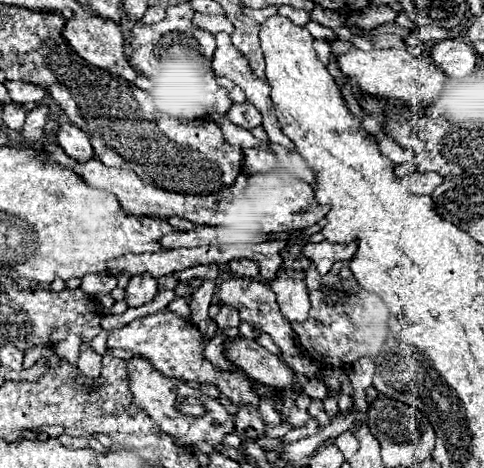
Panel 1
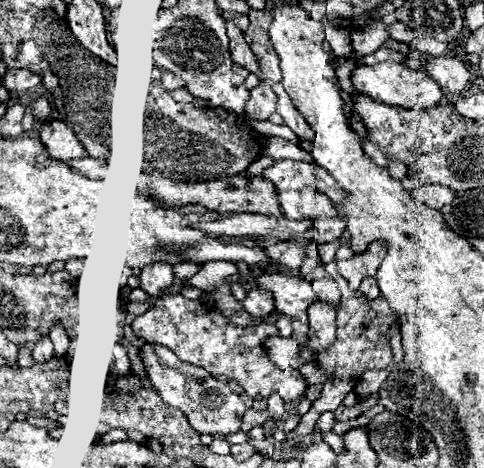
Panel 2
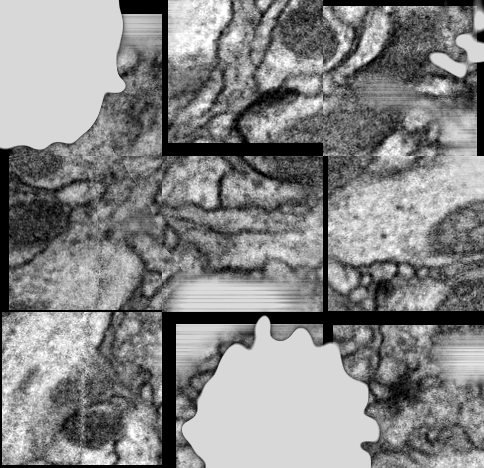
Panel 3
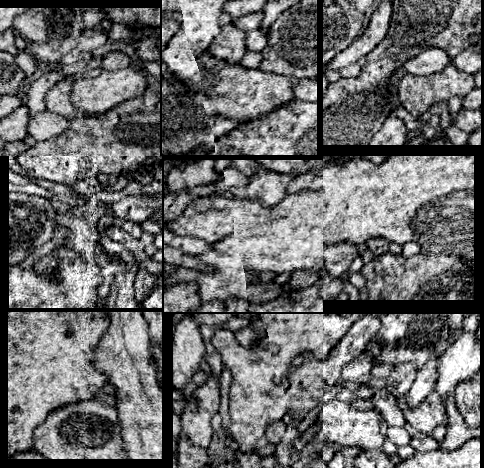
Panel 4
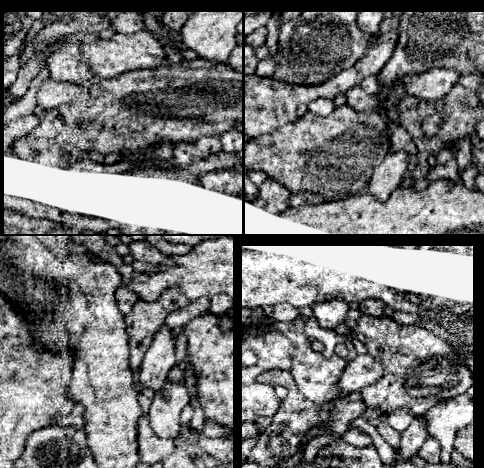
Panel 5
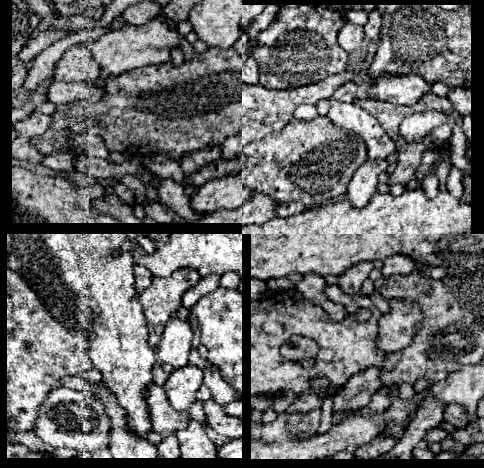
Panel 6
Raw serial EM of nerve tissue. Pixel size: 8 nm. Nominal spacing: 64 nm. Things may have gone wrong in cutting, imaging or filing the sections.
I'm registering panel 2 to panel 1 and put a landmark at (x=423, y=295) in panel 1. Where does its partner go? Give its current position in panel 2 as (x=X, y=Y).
(x=438, y=309)

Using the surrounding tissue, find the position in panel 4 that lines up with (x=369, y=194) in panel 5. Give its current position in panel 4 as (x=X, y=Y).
(x=359, y=160)

